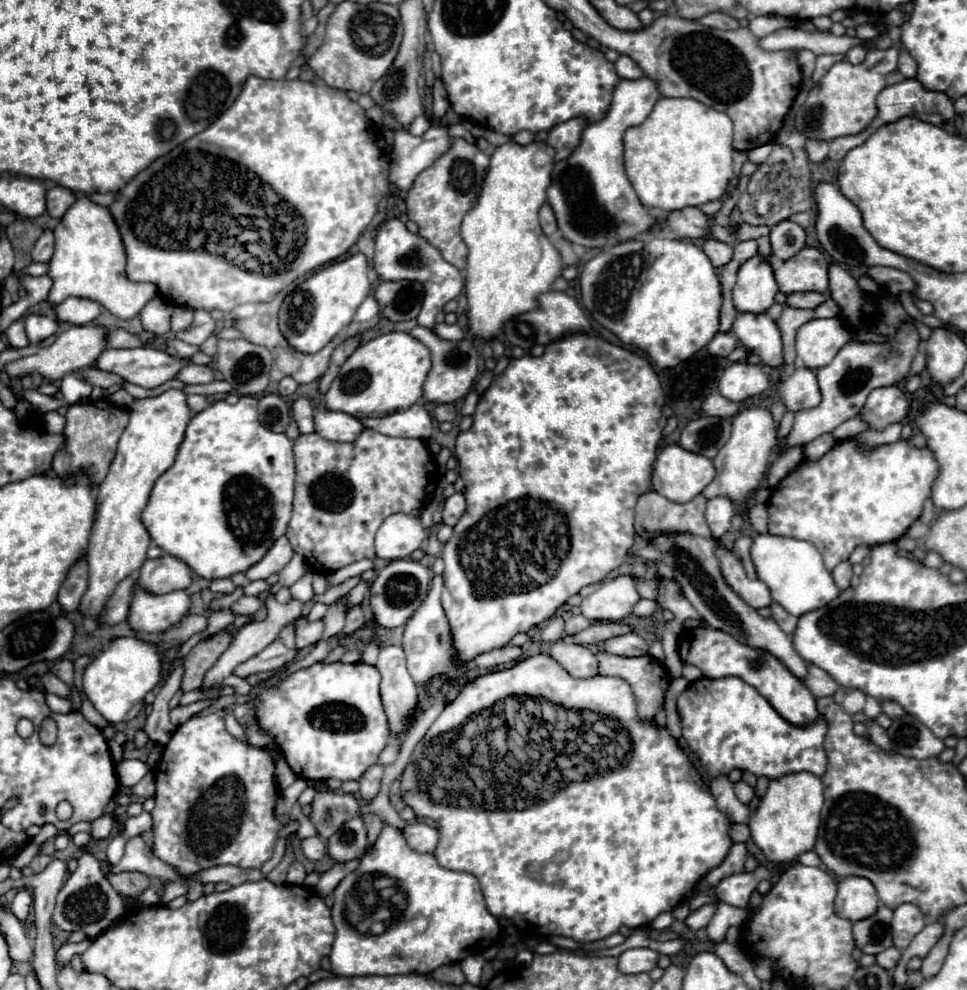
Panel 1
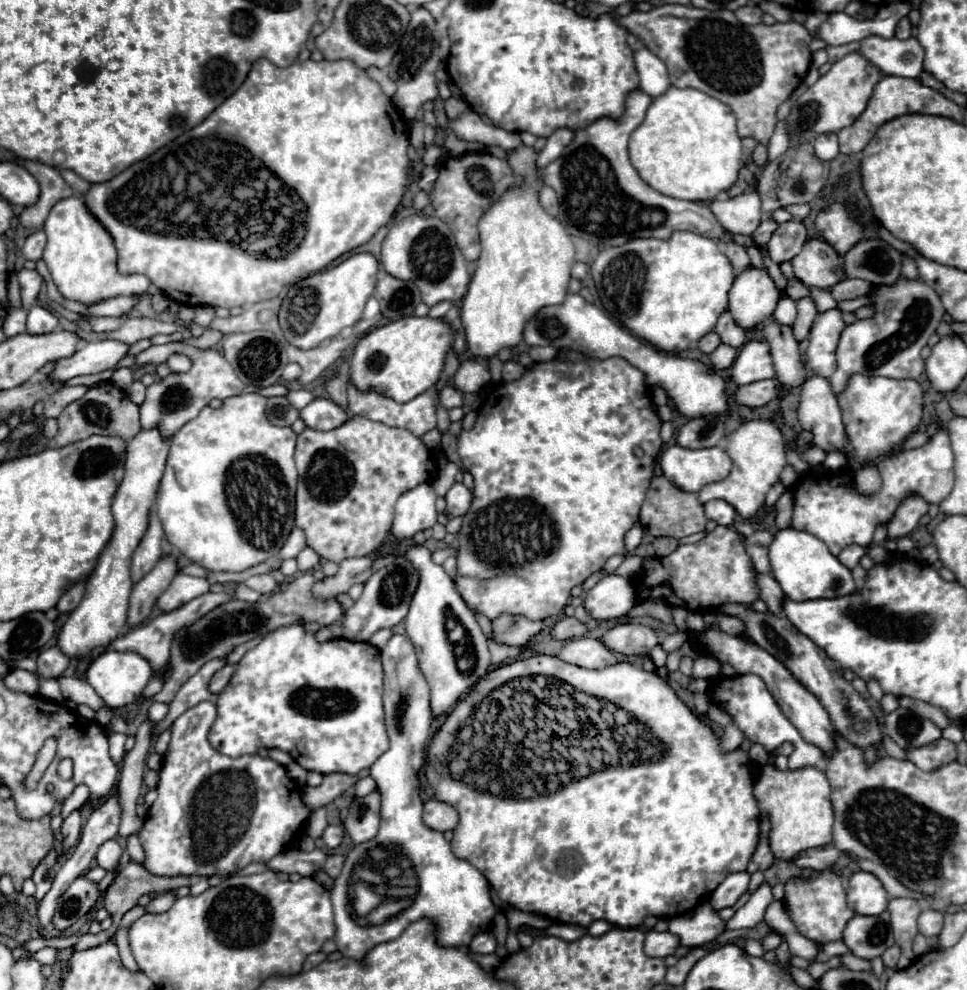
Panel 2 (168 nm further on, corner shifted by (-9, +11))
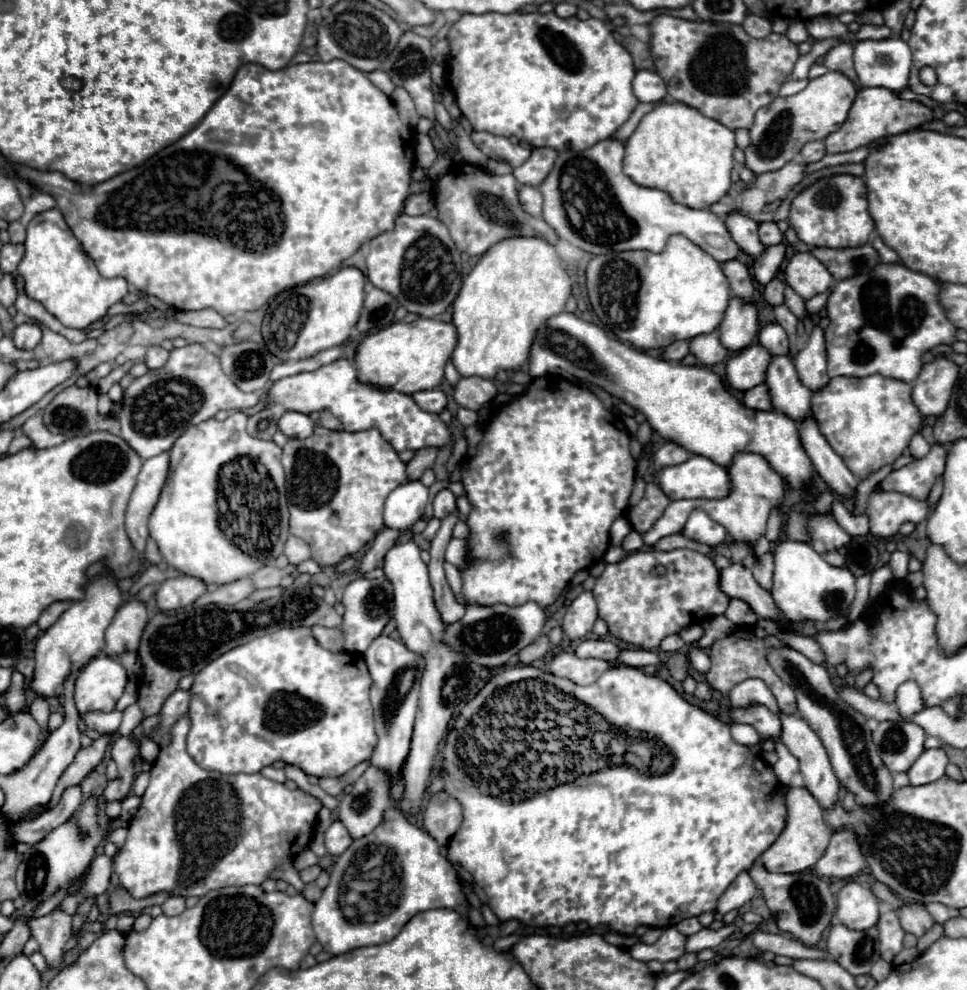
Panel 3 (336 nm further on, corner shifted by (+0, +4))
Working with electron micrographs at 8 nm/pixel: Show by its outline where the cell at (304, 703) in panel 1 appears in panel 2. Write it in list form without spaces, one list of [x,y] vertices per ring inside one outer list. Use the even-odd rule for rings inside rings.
[[[289,625],[289,627],[281,627],[269,635],[265,635],[253,649],[249,649],[241,661],[235,667],[235,673],[231,675],[231,681],[227,683],[227,689],[223,689],[223,693],[217,693],[217,719],[213,721],[211,729],[209,729],[209,741],[211,747],[227,757],[241,757],[241,755],[255,755],[259,749],[281,749],[285,753],[289,753],[303,769],[307,771],[317,771],[317,773],[359,773],[361,769],[367,769],[375,763],[377,757],[381,757],[387,749],[389,749],[389,739],[387,739],[387,731],[385,731],[385,723],[383,723],[383,703],[381,703],[381,695],[383,695],[383,667],[381,667],[381,657],[379,657],[379,649],[373,647],[371,643],[359,643],[359,641],[347,641],[347,639],[331,639],[331,641],[323,641],[319,643],[315,633],[307,631],[305,625]]]

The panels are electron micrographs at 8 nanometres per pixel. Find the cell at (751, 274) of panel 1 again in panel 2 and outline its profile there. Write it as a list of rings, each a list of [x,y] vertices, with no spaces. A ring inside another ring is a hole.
[[[749,267],[735,277],[729,291],[729,313],[749,331],[773,315],[777,301],[779,291],[769,273]]]

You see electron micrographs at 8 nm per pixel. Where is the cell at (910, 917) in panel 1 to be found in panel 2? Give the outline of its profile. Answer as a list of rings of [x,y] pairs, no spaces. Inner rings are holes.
[[[891,899],[887,911],[891,913],[895,945],[899,945],[901,949],[897,969],[903,969],[915,959],[911,943],[913,937],[917,935],[917,915],[921,913],[921,905],[915,899]]]

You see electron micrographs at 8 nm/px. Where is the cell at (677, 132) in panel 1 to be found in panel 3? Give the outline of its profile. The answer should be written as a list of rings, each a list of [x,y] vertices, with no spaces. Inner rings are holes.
[[[660,102],[644,114],[634,134],[626,140],[622,164],[636,184],[662,190],[688,208],[708,208],[730,190],[734,148],[734,132],[718,120],[702,116],[702,112],[684,102]]]

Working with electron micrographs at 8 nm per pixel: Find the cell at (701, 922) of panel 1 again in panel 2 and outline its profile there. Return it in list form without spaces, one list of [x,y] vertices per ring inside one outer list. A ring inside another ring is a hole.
[[[731,873],[725,877],[725,881],[713,891],[709,903],[715,911],[723,909],[723,907],[733,907],[735,901],[747,891],[749,885],[749,873]]]

